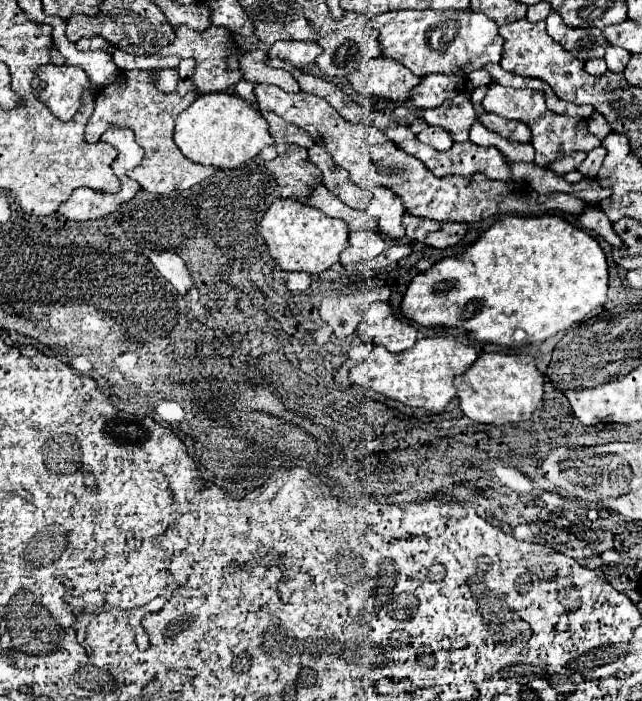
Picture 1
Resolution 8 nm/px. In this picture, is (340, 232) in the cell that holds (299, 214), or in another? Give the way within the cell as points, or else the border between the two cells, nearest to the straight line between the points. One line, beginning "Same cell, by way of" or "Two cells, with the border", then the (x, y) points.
Same cell, by way of (301, 236), (340, 236)

